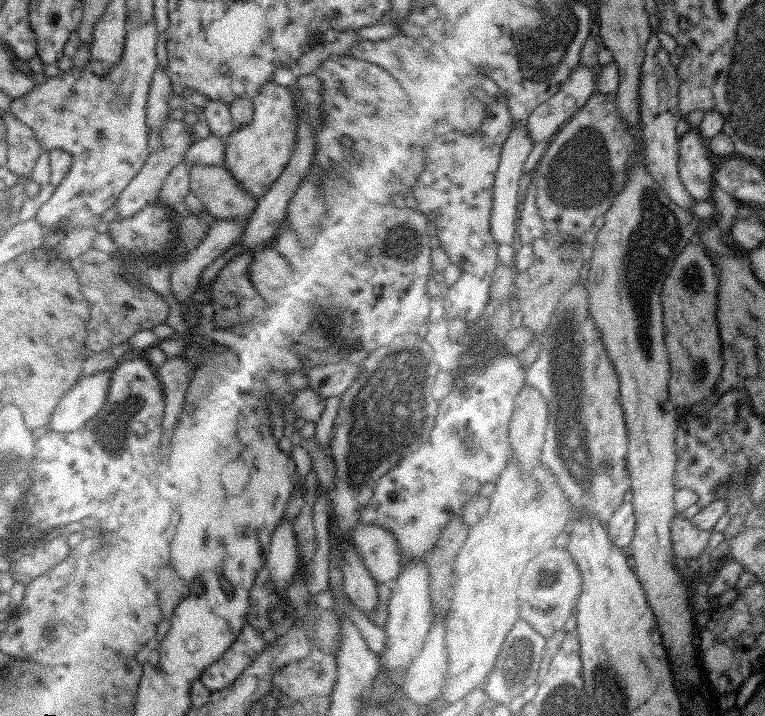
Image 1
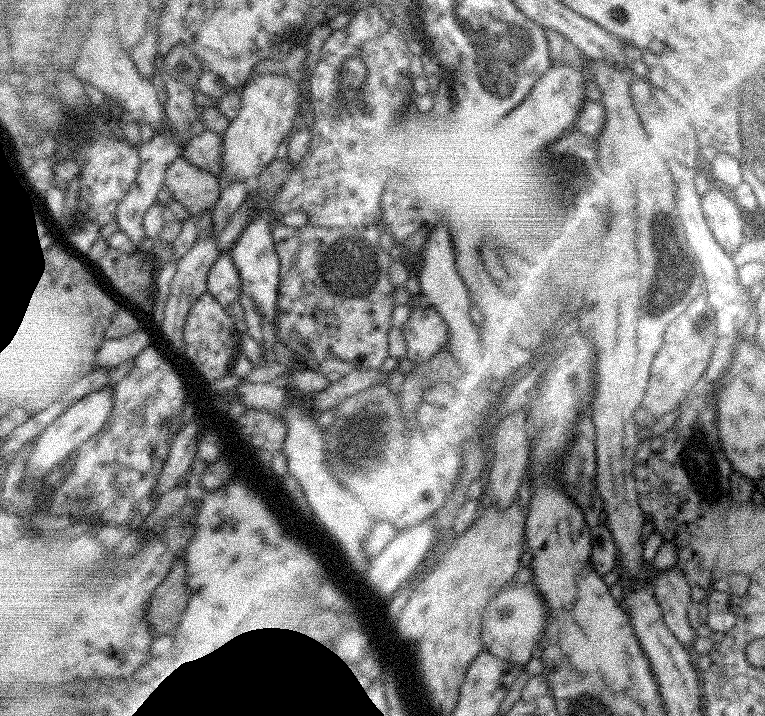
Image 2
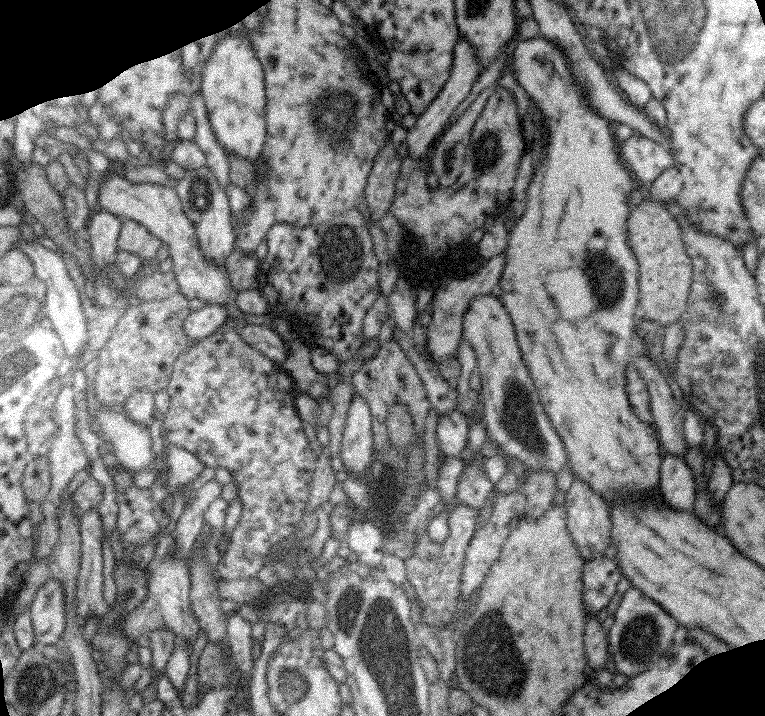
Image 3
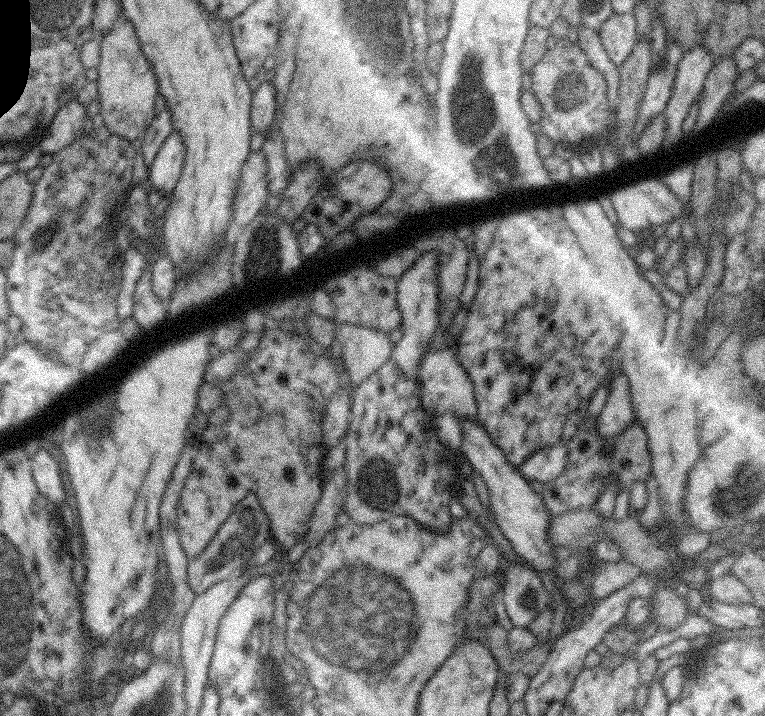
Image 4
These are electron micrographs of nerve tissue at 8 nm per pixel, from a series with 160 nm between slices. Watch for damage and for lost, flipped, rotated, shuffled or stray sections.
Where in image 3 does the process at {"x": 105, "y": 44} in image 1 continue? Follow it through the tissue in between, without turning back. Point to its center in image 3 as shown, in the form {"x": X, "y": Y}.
{"x": 160, "y": 208}

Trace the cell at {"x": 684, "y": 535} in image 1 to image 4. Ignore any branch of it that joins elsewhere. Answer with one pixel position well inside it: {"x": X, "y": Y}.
{"x": 127, "y": 86}

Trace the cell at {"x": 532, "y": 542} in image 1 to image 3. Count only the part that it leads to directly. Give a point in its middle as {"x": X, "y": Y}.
{"x": 520, "y": 656}

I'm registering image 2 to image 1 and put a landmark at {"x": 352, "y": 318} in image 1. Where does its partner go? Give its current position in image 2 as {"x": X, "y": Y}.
{"x": 302, "y": 350}

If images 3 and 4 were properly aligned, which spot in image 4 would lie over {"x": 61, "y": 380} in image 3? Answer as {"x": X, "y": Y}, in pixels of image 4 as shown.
{"x": 698, "y": 438}

